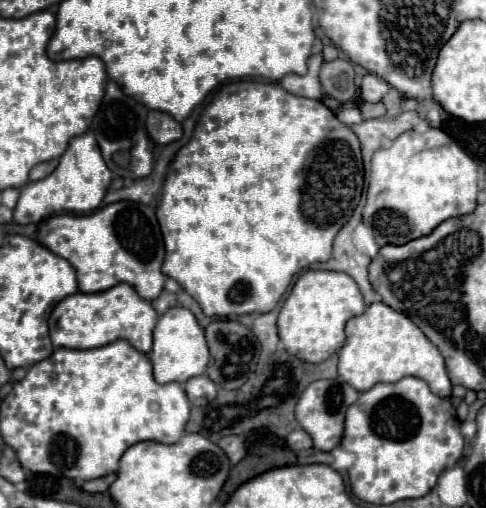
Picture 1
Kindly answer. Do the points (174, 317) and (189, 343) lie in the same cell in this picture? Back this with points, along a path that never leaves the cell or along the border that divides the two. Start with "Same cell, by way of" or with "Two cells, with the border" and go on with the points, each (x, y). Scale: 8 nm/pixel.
Same cell, by way of (182, 331)

